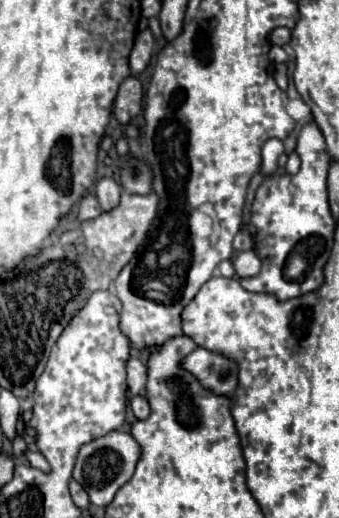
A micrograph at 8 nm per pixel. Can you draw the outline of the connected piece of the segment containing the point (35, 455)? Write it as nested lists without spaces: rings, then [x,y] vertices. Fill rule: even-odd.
[[[26,452],[26,456],[28,456],[28,460],[30,460],[30,466],[34,466],[34,468],[38,468],[38,470],[42,470],[42,472],[50,472],[50,466],[48,466],[48,462],[46,462],[46,458],[40,454],[40,452]]]

